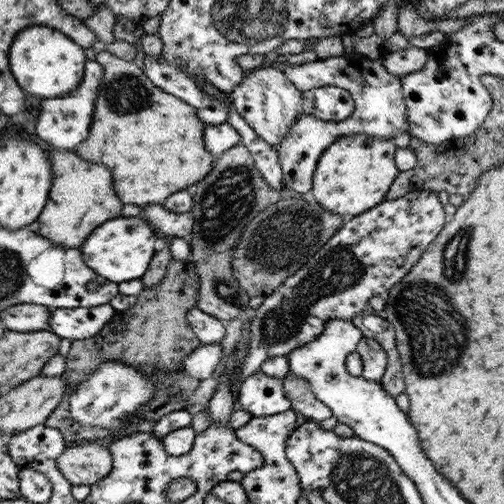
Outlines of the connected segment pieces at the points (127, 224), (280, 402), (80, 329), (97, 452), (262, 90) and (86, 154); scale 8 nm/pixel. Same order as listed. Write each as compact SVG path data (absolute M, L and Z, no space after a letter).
M120 216L103 222L94 229L79 249L86 266L106 280L119 283L141 278L149 269L149 262L159 247L158 236L142 216Z
M261 371L247 376L242 381L237 395L242 410L249 412L252 417L272 416L292 408L292 402L286 397L286 393L282 388L282 381L279 378L263 374Z
M110 303L92 308L51 309L49 330L70 341L92 338L114 315Z
M85 442L68 445L56 457L56 465L70 484L90 486L110 474L113 456L106 442Z
M264 65L256 68L247 77L242 76L242 82L231 92L231 98L238 114L249 122L254 133L273 147L283 143L284 137L290 136L288 132L293 122L304 115L340 122L348 118L355 107L352 95L338 86L318 87L302 92L288 80L283 66L280 65Z
M108 51L98 53L95 60L105 68L105 71L99 87L100 94L94 106L94 122L90 126L90 136L78 148L74 148L75 153L88 162L98 162L110 168L114 188L124 204L139 207L162 204L168 195L174 194L176 190L193 189L194 185L212 170L216 158L205 149L203 136L206 126L197 118L193 106L158 88L146 76L145 71L132 61L120 59Z

